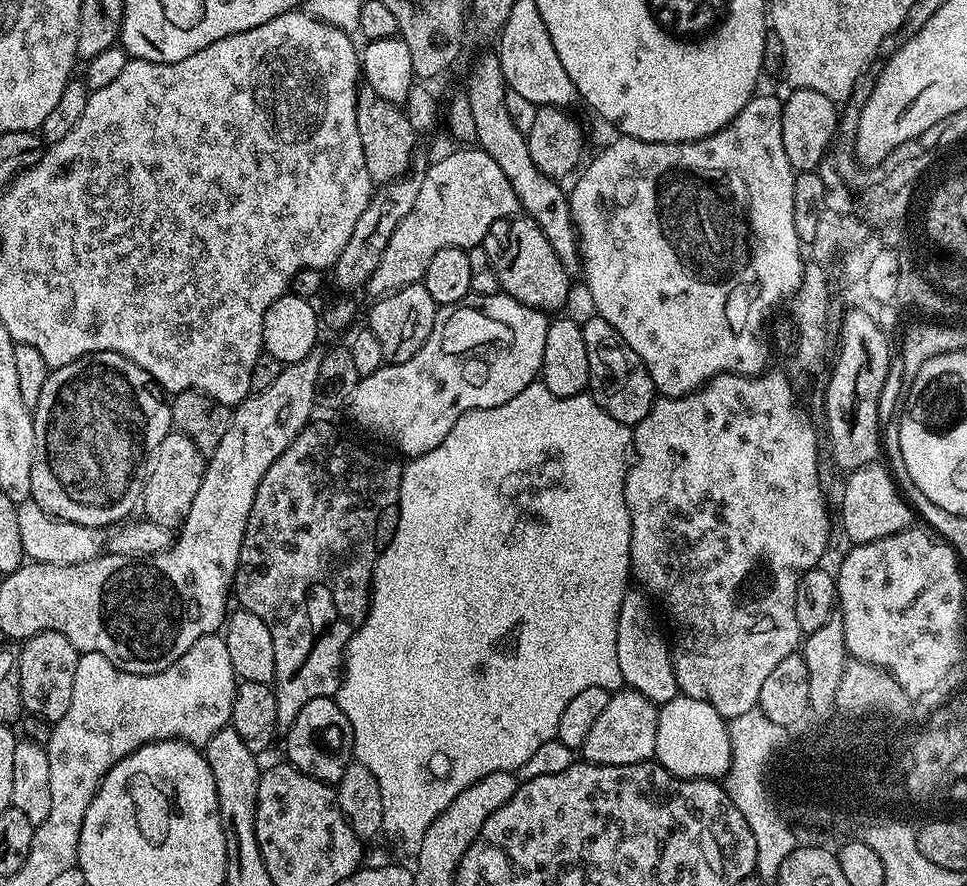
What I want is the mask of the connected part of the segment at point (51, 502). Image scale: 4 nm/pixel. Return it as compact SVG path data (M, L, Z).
M91 352L66 366L51 369L42 386L42 394L38 394L32 421L34 466L30 470L31 500L57 520L101 530L107 529L107 524L119 525L127 521L127 516L135 508L137 511L137 497L135 500L128 496L128 491L135 480L137 483L138 473L145 467L148 453L162 442L162 438L166 438L168 432L173 431L172 405L156 381L146 374L146 370L122 358L122 354L113 352Z

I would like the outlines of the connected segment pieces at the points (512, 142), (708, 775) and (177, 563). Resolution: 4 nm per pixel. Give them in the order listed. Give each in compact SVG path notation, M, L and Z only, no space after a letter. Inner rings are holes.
M480 56L472 73L468 76L466 91L470 98L470 114L474 114L475 143L494 162L498 162L498 170L510 178L510 186L520 202L521 209L528 219L534 221L546 234L546 242L554 246L554 254L563 262L569 274L575 273L581 267L580 242L576 235L576 227L572 221L572 211L568 205L568 196L560 189L561 185L552 180L542 170L534 166L528 149L528 137L517 128L514 118L508 109L506 85L504 83L504 68L496 56Z
M677 694L674 699L658 708L658 734L656 735L655 759L670 774L680 776L683 780L715 780L725 777L731 768L732 750L729 721L714 710L712 704L702 702L698 698L690 698L683 694Z
M314 350L302 362L285 364L282 374L266 390L249 394L243 402L235 405L230 430L222 437L222 446L207 457L204 477L190 514L178 529L172 547L157 554L160 568L180 584L184 592L184 632L172 648L174 658L182 658L198 638L221 631L229 611L230 589L236 579L236 567L240 561L242 538L258 482L262 474L274 466L276 459L294 442L294 438L313 419L312 408L317 407L316 383L321 353Z

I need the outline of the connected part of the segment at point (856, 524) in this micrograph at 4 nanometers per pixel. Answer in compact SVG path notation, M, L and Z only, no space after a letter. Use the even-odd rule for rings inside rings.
M883 463L864 464L858 470L847 473L844 484L844 497L840 500L840 524L846 535L852 539L853 545L866 542L878 542L878 538L890 538L890 534L898 534L913 527L914 511L912 505L901 495L901 490L894 479L893 473L883 468Z

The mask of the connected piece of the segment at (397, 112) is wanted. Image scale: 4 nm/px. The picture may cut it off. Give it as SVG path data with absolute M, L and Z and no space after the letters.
M364 86L356 94L358 136L362 138L362 150L366 154L366 170L377 185L397 180L412 168L412 157L417 155L418 134L410 126L403 107L386 102L374 89Z

